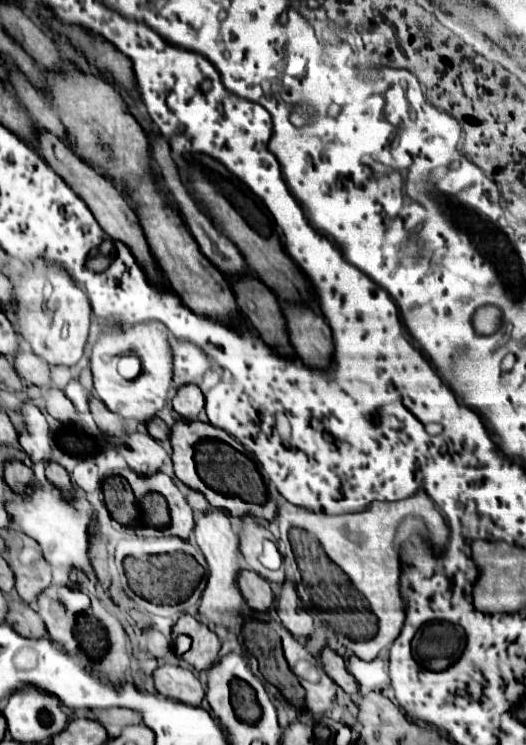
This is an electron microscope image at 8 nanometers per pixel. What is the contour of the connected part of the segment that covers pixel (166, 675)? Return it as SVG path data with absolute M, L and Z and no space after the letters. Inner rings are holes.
M165 664L153 672L153 678L157 692L167 698L175 698L191 706L201 706L205 698L205 690L201 682L187 668Z

